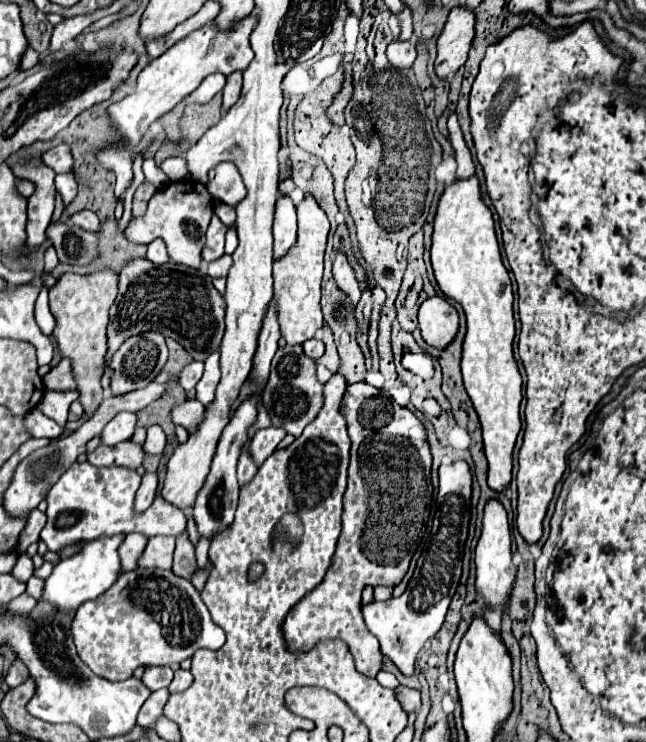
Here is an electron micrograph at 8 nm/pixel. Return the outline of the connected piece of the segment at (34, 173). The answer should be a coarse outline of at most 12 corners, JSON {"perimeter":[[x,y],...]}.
{"perimeter":[[42,161],[16,163],[14,175],[36,183],[28,197],[26,243],[46,241],[56,173]]}

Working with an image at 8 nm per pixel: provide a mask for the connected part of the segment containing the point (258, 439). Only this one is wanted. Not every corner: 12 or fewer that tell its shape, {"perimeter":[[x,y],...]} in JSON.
{"perimeter":[[280,427],[256,431],[248,453],[260,467],[286,437]]}

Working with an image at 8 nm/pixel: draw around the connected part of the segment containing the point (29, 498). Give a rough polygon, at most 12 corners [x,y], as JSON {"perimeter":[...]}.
{"perimeter":[[150,383],[112,395],[72,435],[28,455],[4,495],[8,515],[30,513],[86,443],[118,411],[164,393]]}

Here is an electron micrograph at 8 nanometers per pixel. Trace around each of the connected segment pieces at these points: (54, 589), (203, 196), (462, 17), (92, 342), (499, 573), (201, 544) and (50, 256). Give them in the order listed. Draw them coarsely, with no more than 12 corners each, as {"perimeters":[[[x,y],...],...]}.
{"perimeters":[[[124,535],[86,543],[44,579],[62,613],[102,595],[120,573]],[[202,183],[158,191],[128,225],[134,243],[162,237],[172,261],[198,269],[212,197]],[[454,7],[438,37],[436,75],[446,79],[468,59],[474,15]],[[64,273],[54,339],[86,413],[102,401],[120,275]],[[484,507],[476,587],[500,609],[516,577],[508,513]],[[224,527],[210,537],[200,535],[196,543],[196,561],[198,567],[208,562],[208,547],[212,539],[230,529]],[[51,245],[44,254],[43,272],[50,274],[59,263]]]}

